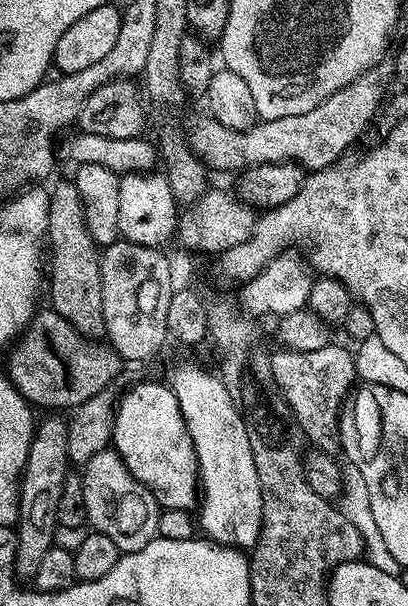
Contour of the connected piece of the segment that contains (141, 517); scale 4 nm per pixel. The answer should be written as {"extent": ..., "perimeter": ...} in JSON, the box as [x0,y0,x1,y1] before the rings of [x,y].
{"extent":[81,448,161,555],"perimeter":[[[109,448],[94,454],[89,459],[89,462],[83,465],[81,478],[84,486],[87,523],[95,531],[107,534],[108,538],[111,538],[112,542],[116,543],[119,553],[123,555],[138,553],[148,542],[157,539],[161,508],[152,492],[131,474],[117,451]]]}

